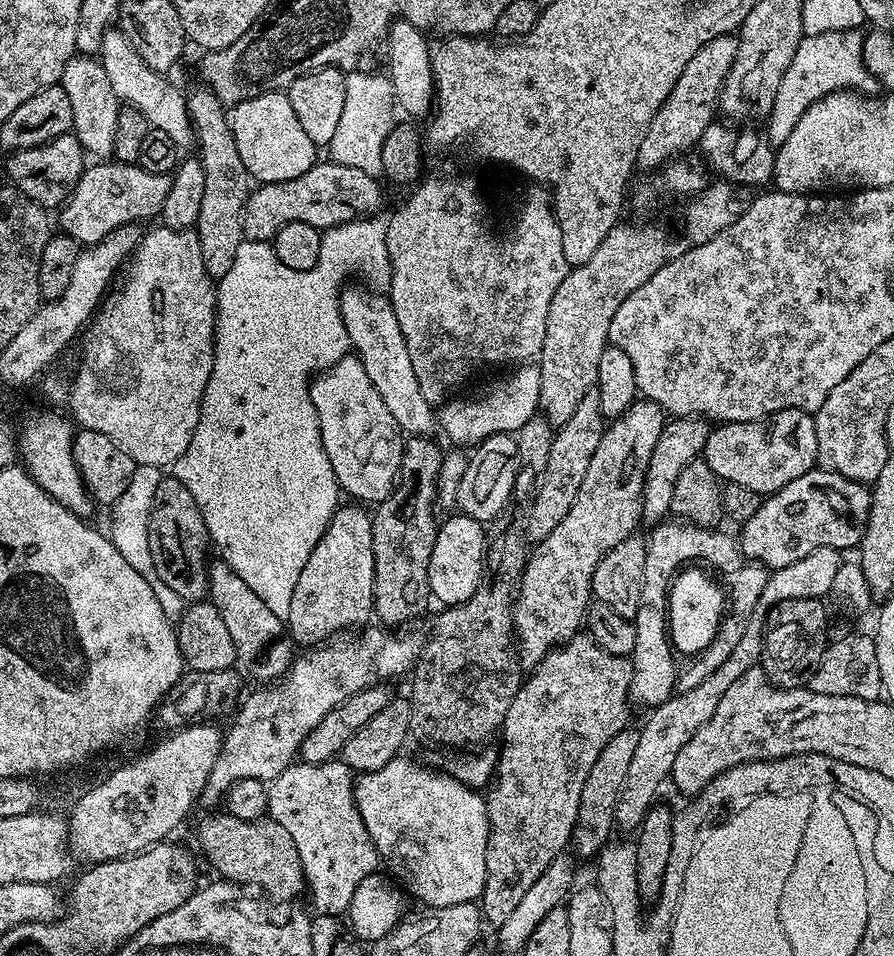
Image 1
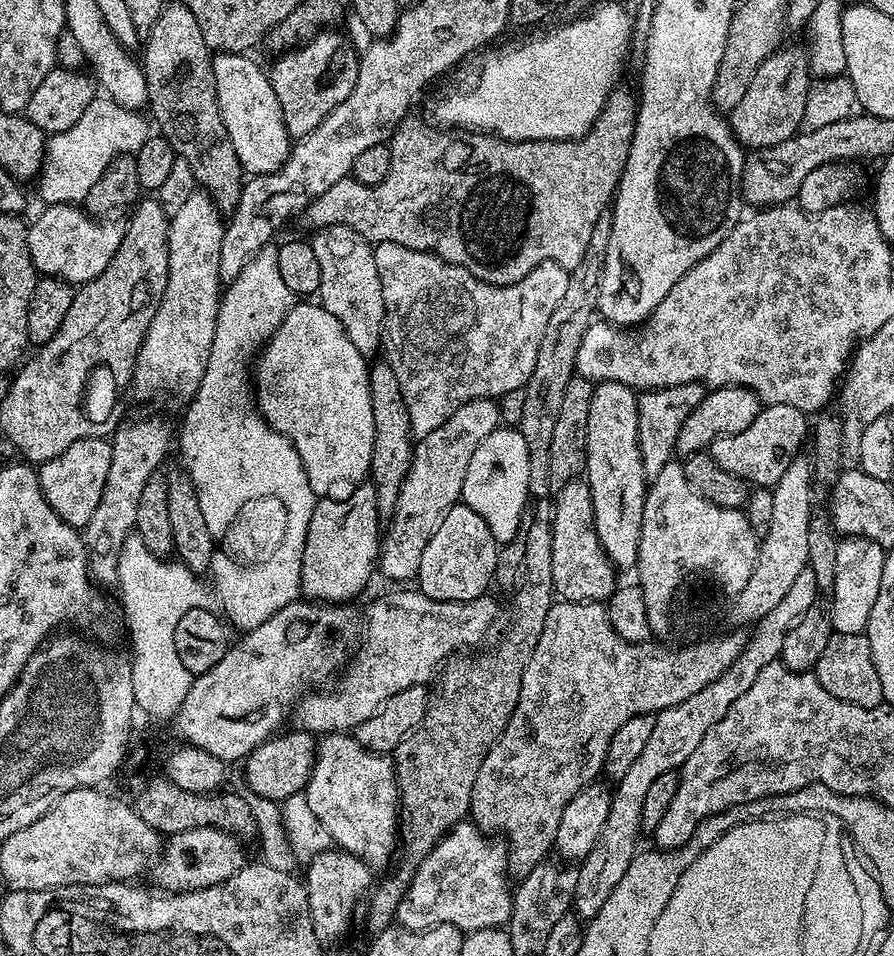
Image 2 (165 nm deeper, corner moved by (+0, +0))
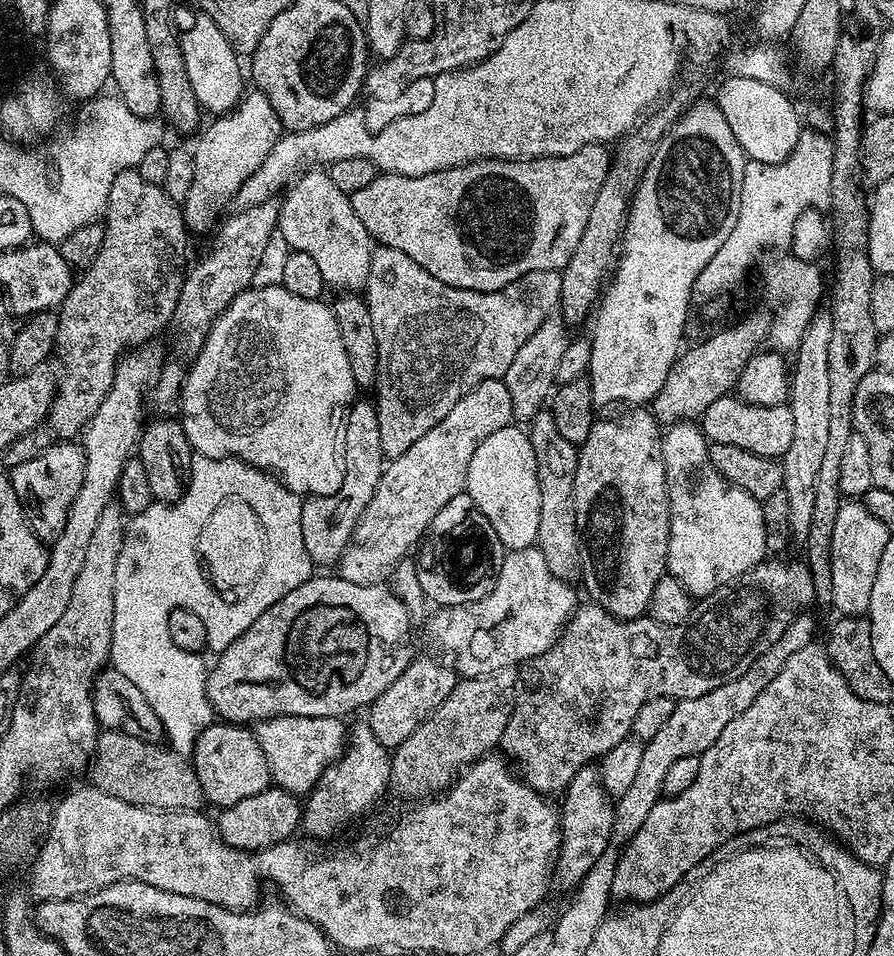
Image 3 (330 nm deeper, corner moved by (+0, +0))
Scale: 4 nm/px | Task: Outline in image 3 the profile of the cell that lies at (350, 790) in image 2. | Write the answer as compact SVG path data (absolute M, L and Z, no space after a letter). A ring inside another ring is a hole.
M276 716L273 720L261 720L255 725L256 741L262 746L266 760L272 771L272 784L293 792L301 798L307 797L322 778L322 774L333 764L346 747L346 724L338 716Z

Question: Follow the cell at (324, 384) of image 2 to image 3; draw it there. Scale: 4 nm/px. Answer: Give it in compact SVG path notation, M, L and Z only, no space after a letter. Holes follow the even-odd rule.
M279 286L274 288L251 287L247 292L238 294L234 302L220 315L208 337L197 354L196 361L188 368L188 376L180 391L178 419L186 430L186 438L190 442L196 456L205 456L221 460L234 457L244 460L258 470L267 470L275 474L280 483L290 492L295 492L301 498L310 496L329 496L342 486L342 478L346 474L346 418L358 396L354 382L354 374L350 374L350 358L346 358L346 346L342 346L342 334L338 331L338 322L334 318L331 307L323 299L311 300L298 298L298 294L290 294L290 290Z

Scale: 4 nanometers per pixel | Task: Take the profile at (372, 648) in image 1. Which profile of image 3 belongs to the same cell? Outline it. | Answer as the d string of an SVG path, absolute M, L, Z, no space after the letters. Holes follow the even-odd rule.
M533 546L508 552L500 567L500 573L496 579L494 590L490 590L490 594L486 594L482 598L478 598L469 604L449 604L435 609L436 616L432 616L428 620L428 640L442 655L449 656L449 658L444 658L447 658L450 661L451 667L464 678L470 676L489 676L503 668L516 668L527 661L533 660L538 654L550 650L550 646L554 646L554 642L560 637L560 633L564 631L564 625L568 623L569 618L572 617L572 613L575 612L578 607L576 592L572 587L573 585L569 583L569 581L563 580L562 578L554 578L554 574L550 574L550 569L546 567L546 558L542 558L539 548Z

